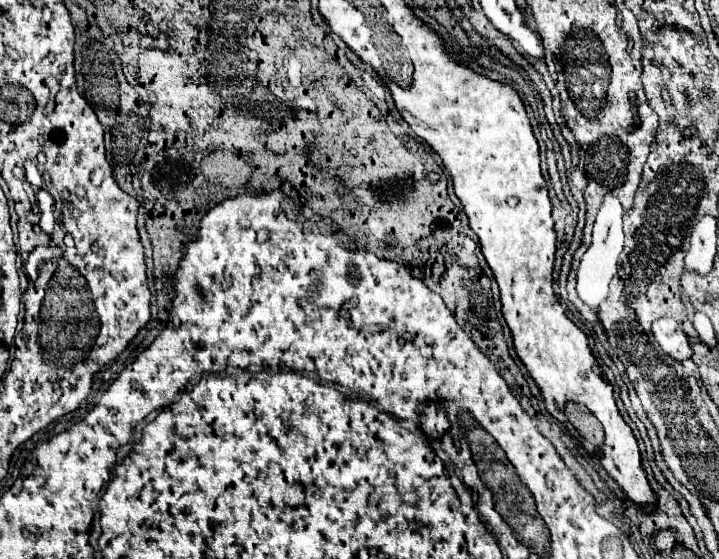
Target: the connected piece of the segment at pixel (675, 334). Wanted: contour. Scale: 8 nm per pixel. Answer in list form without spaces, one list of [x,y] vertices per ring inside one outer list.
[[[658,319],[652,323],[652,333],[662,347],[662,351],[676,361],[684,361],[692,357],[692,347],[686,337],[686,333],[680,329],[680,325],[674,319]]]

